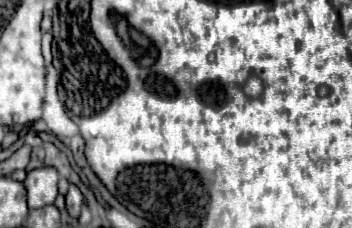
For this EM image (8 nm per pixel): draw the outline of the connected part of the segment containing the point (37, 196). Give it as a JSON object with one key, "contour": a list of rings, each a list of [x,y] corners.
{"contour":[[[44,166],[38,170],[28,172],[24,186],[28,190],[28,206],[42,208],[54,204],[58,196],[58,170]]]}

